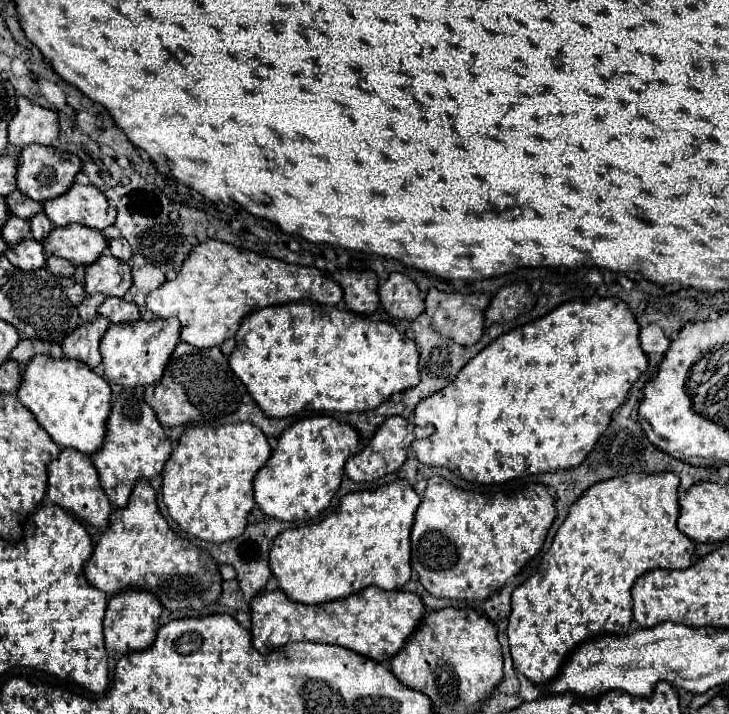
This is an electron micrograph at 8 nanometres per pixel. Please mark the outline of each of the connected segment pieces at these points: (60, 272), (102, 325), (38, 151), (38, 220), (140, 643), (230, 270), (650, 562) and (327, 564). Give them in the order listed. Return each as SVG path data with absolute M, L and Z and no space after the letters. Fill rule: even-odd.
M49 256L45 262L45 268L47 268L47 272L57 274L57 276L71 276L73 274L73 264L63 258L57 258L57 256Z
M97 316L93 322L77 326L71 334L65 336L63 340L63 354L73 360L85 362L89 368L95 368L101 364L101 354L99 354L99 340L109 328L109 320L105 316Z
M25 146L17 164L17 190L37 202L45 202L53 196L61 196L73 184L75 174L81 170L81 160L75 154L59 154L51 146Z
M39 212L39 214L35 214L31 220L29 220L29 224L31 224L31 232L33 232L33 236L35 236L35 240L43 240L51 230L53 230L53 224L51 224L51 220L43 214L43 212Z
M125 588L119 594L113 594L107 604L105 612L105 622L103 622L103 632L105 632L105 646L109 650L117 650L121 654L135 652L135 650L145 650L153 644L155 632L159 628L159 618L161 618L163 606L157 600L155 594L139 588Z
M211 238L191 250L175 280L167 280L163 286L149 292L147 308L157 318L179 318L183 342L193 344L195 348L211 348L221 346L225 338L233 338L247 314L265 306L295 300L313 300L335 306L343 300L343 290L317 268L287 264Z
M657 472L657 474L627 474L627 476L617 476L611 478L607 482L599 482L595 486L591 486L589 490L585 490L585 494L569 508L569 516L565 518L565 522L559 526L551 548L547 550L547 554L543 556L539 570L533 578L527 578L521 586L517 586L513 590L511 596L511 616L509 616L509 624L507 624L507 636L509 636L509 646L511 646L511 658L515 668L525 674L533 684L547 684L551 682L557 674L559 668L563 666L565 658L573 652L573 648L577 648L579 642L585 642L597 634L627 634L631 620L633 620L633 612L631 612L631 586L635 582L637 576L641 576L647 570L653 568L689 568L691 566L691 556L695 552L695 544L691 538L687 538L683 532L679 532L677 528L677 516L679 516L679 502L677 502L677 486L679 486L679 476L675 472Z
M395 480L391 484L379 486L377 490L351 492L341 498L337 512L329 514L319 524L299 526L281 532L271 546L269 564L271 572L279 580L281 590L295 602L301 604L323 604L335 598L345 598L375 584L383 590L397 590L411 578L411 542L409 532L415 522L415 512L421 498L407 480Z

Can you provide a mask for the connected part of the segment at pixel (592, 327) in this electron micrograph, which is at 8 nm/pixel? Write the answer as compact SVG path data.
M599 296L589 298L585 302L561 304L555 310L551 310L549 314L541 316L539 320L533 320L529 324L523 324L523 326L517 326L517 328L509 330L507 334L501 334L497 340L493 340L489 346L485 346L479 352L479 356L469 360L461 368L459 376L451 384L447 384L447 388L443 388L443 392L435 392L435 396L427 396L417 404L415 424L419 424L419 426L433 424L435 434L425 438L425 440L415 440L411 444L411 448L415 452L415 458L421 464L445 466L449 470L461 470L461 476L465 480L477 482L477 484L501 484L501 482L507 482L511 478L531 476L531 474L539 474L539 472L551 472L551 470L559 470L559 468L573 468L573 466L581 464L581 460L595 446L597 438L609 426L613 410L619 408L625 402L627 392L633 386L633 382L647 370L647 356L643 354L637 336L639 336L639 324L631 316L631 310L627 308L627 304L619 298L599 298Z

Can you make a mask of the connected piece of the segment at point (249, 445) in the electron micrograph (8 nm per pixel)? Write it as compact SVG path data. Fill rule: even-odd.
M239 422L221 426L199 426L191 424L185 428L177 446L163 468L163 502L169 510L169 516L181 526L181 530L189 532L195 538L209 542L227 542L243 534L247 524L247 514L253 508L253 478L257 470L267 462L271 454L271 446L255 424Z

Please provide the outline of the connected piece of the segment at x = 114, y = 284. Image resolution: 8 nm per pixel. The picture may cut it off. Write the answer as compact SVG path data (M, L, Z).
M109 254L99 256L93 264L85 268L85 294L101 292L105 296L125 296L131 288L129 266Z

